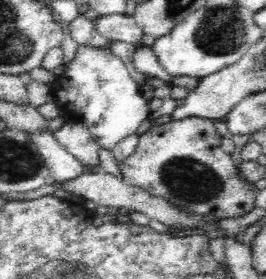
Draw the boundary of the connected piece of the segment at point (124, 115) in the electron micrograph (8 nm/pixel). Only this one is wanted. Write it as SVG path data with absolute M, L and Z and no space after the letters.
M79 45L74 60L66 64L62 74L56 75L50 87L58 109L84 124L101 149L111 150L123 138L136 135L142 122L151 114L150 101L144 98L141 86L134 82L123 60L110 49Z

